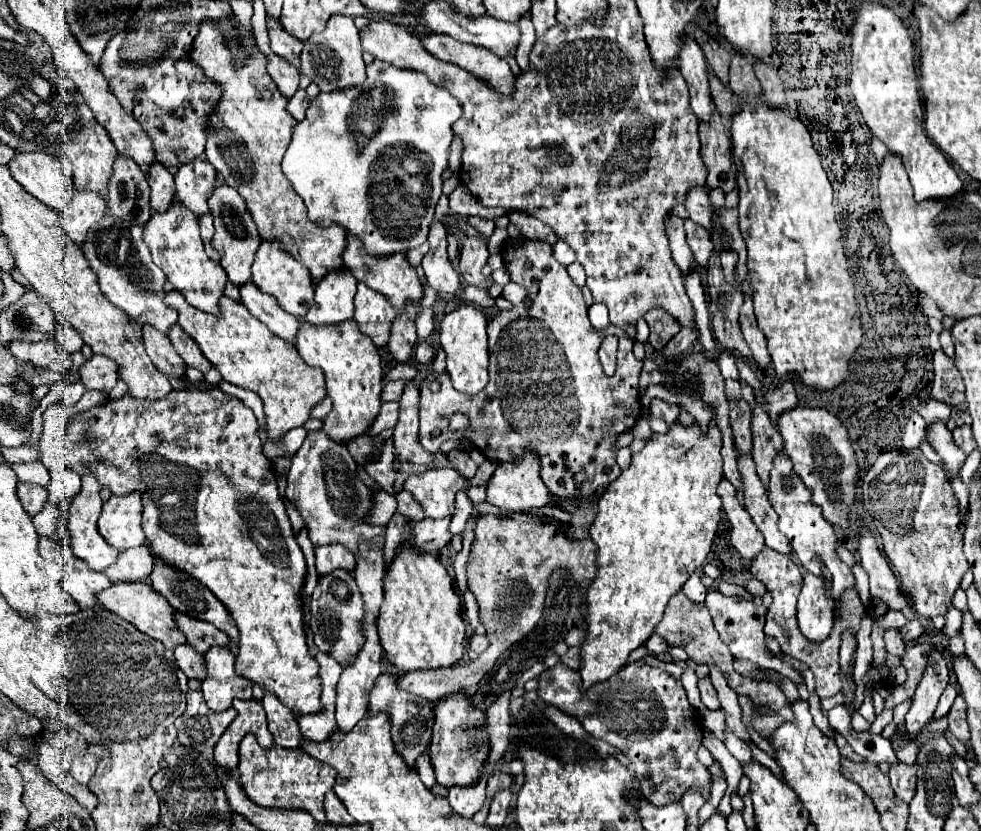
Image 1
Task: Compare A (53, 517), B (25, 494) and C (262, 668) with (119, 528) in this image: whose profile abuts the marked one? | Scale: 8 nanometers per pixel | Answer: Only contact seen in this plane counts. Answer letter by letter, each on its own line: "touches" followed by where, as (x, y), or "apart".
A: apart
B: apart
C: touches (141, 513)

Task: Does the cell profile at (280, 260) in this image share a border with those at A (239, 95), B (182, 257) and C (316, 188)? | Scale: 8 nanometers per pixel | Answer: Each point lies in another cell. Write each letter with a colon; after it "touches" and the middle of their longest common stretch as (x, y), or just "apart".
A: touches (292, 257)
B: apart
C: apart

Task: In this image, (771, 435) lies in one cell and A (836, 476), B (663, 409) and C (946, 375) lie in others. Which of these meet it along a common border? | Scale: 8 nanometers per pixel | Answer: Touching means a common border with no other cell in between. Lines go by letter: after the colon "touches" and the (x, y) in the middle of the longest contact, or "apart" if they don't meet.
A: touches (781, 438)
B: apart
C: apart

